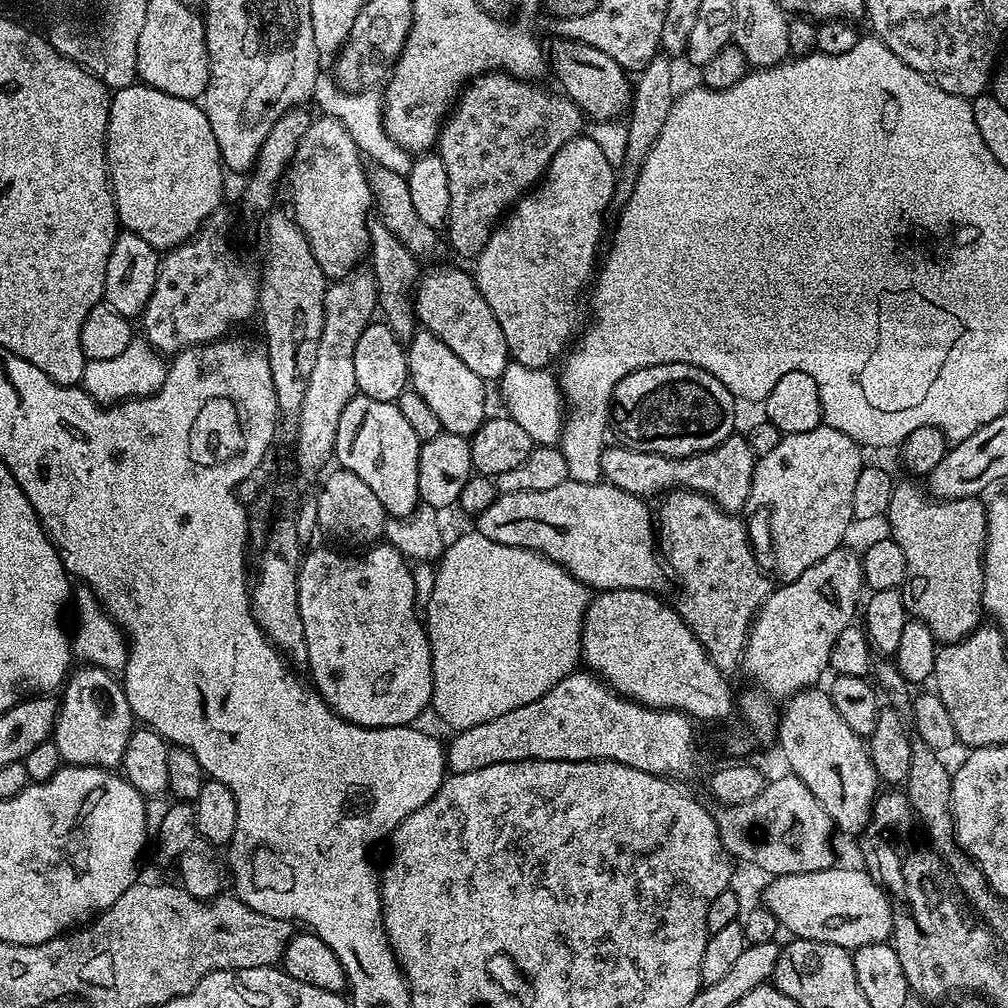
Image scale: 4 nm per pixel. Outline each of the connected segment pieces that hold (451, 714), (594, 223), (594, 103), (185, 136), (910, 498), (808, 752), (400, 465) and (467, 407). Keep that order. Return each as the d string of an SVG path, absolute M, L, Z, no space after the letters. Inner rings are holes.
M469 530L465 536L460 536L456 541L449 543L444 549L436 567L434 578L434 592L431 595L426 631L428 645L432 651L432 703L431 711L436 711L436 716L451 730L473 728L482 722L490 722L490 718L502 718L502 714L510 714L510 710L518 710L518 706L526 706L526 702L534 702L542 698L562 678L571 672L577 671L582 660L582 630L584 629L584 615L588 609L590 599L589 589L575 578L560 564L548 560L538 552L531 552L525 548L502 546L498 542L490 542L480 532Z
M581 134L574 137L570 142L566 142L566 146L562 146L562 150L558 150L558 154L554 154L547 173L540 183L527 196L516 201L511 211L497 223L486 242L486 246L480 251L479 256L476 257L474 261L474 267L476 267L476 272L474 271L476 285L482 294L482 298L486 298L486 306L490 306L490 310L494 310L494 318L498 318L498 326L502 326L502 334L506 338L508 355L515 363L527 368L548 368L551 365L551 360L557 359L556 361L559 361L565 355L569 345L573 343L574 337L577 335L576 319L580 316L580 295L583 294L584 287L586 287L585 292L589 287L590 281L594 276L594 269L598 264L598 256L596 260L596 247L599 246L600 235L604 232L604 211L607 208L611 209L613 207L612 195L616 189L617 179L617 169L610 162L606 162L602 149L598 147L598 142L592 140L591 135Z
M557 37L553 41L548 46L548 60L563 95L570 97L580 111L593 121L619 119L632 103L633 87L627 71L614 58L588 43L579 43L567 37Z
M143 82L115 89L108 106L106 155L119 227L146 238L150 246L179 248L217 215L226 169L199 103L174 98Z
M897 483L894 494L890 498L890 506L886 523L892 527L890 538L894 542L898 542L898 546L902 546L902 554L906 554L906 574L908 579L902 585L904 593L904 604L908 608L908 615L911 619L920 620L926 626L930 626L930 630L934 634L934 638L938 642L951 642L953 640L961 640L966 638L975 628L981 627L982 620L980 616L985 615L984 610L984 543L988 537L988 509L983 499L971 496L970 498L962 498L961 500L938 500L929 498L925 489L920 488L916 484Z
M820 686L805 688L783 705L778 720L779 744L792 767L791 775L810 786L810 792L822 802L822 810L830 814L833 825L852 838L859 837L870 822L872 804L882 781L870 762L865 737L846 726L825 689L823 692Z
M359 394L346 402L338 422L334 460L339 467L358 474L382 502L389 517L409 516L421 503L418 494L418 454L422 441L406 423L394 402L378 402Z
M420 330L407 341L408 378L411 391L422 394L422 399L434 410L441 429L450 434L472 437L484 425L484 388L486 382L439 340L434 333Z

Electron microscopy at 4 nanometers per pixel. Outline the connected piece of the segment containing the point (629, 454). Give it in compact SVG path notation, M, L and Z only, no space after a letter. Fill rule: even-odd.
M733 434L727 436L717 448L699 452L697 456L659 456L653 452L643 452L631 446L624 448L605 447L602 454L603 479L614 485L618 490L626 490L630 494L641 498L648 496L663 497L673 490L691 490L709 496L712 501L724 512L733 514L743 513L744 507L749 507L752 498L752 479L758 457L750 450L747 435Z

